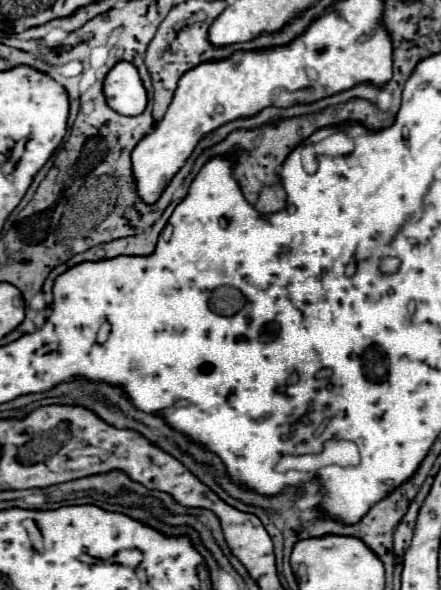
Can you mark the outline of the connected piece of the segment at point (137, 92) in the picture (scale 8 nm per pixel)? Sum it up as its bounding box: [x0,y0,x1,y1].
[104,63,146,115]

